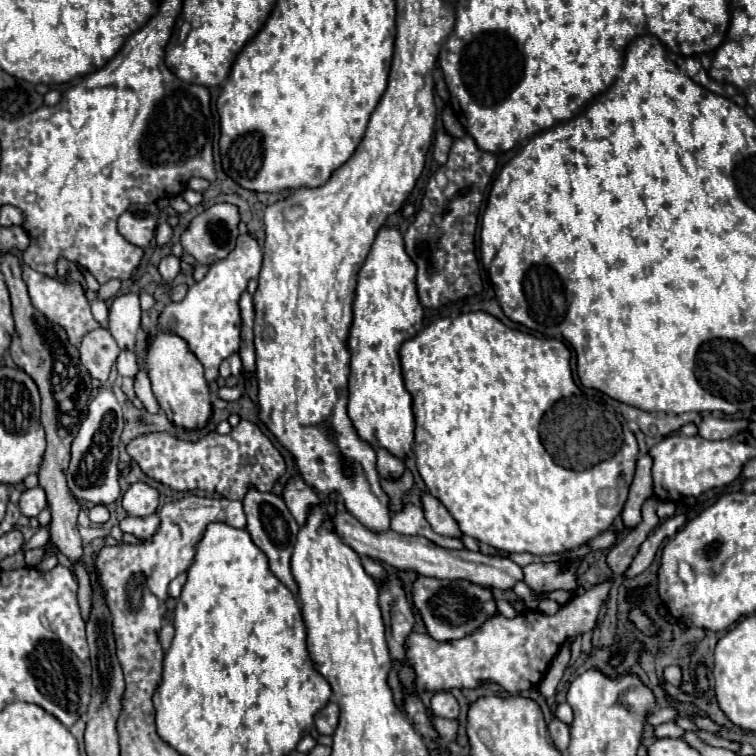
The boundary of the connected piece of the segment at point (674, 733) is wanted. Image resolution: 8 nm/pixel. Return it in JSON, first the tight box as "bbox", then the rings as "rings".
{"bbox":[654,723,684,739],"rings":[[[664,723],[664,725],[658,725],[654,729],[654,737],[672,737],[672,739],[680,739],[684,735],[684,731],[676,725],[676,723]]]}

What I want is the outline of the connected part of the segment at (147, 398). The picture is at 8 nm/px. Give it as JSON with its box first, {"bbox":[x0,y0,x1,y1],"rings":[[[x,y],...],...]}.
{"bbox":[134,369,160,415],"rings":[[[144,369],[134,377],[134,383],[136,383],[136,397],[144,403],[146,411],[152,413],[152,415],[158,413],[160,407],[158,407],[158,401],[156,401],[156,397],[154,397],[152,389],[150,389],[150,381],[148,381],[148,375],[146,375]]]}

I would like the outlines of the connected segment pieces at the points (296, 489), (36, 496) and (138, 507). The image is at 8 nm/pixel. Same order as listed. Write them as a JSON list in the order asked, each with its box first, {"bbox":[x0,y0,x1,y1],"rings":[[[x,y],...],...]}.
[{"bbox":[284,479,320,525],"rings":[[[292,479],[286,489],[284,489],[284,501],[290,509],[290,513],[294,515],[294,519],[298,521],[298,525],[302,525],[306,521],[306,511],[310,505],[320,503],[320,497],[314,495],[314,491],[310,487],[304,485],[302,479]]]},{"bbox":[20,487,46,517],"rings":[[[40,487],[28,489],[20,497],[20,513],[24,517],[38,517],[38,513],[46,507],[46,495]]]},{"bbox":[122,483,158,517],"rings":[[[134,483],[122,499],[122,505],[128,515],[132,517],[148,517],[156,513],[158,509],[158,491],[144,485],[144,483]]]}]

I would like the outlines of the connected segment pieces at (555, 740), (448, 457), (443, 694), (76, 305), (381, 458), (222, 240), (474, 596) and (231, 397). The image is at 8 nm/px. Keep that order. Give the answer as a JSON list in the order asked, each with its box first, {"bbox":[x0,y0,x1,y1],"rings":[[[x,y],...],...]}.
[{"bbox":[548,719,570,755],"rings":[[[552,719],[550,725],[548,725],[548,731],[550,731],[552,745],[554,745],[562,755],[566,755],[566,751],[568,751],[568,741],[570,741],[570,729],[568,729],[568,725],[562,723],[560,719]]]},{"bbox":[400,311,638,555],"rings":[[[476,311],[476,313],[460,314],[456,319],[438,319],[426,329],[422,329],[416,337],[408,339],[400,349],[402,359],[402,375],[406,389],[412,395],[412,411],[414,411],[414,423],[416,423],[416,439],[414,439],[414,453],[416,453],[416,465],[418,473],[428,493],[434,495],[458,521],[460,531],[464,535],[474,537],[480,543],[486,543],[498,551],[504,553],[532,553],[532,555],[550,555],[550,553],[562,553],[576,549],[578,545],[588,543],[602,531],[606,531],[612,521],[622,513],[624,503],[628,499],[628,487],[634,477],[636,469],[636,457],[638,457],[638,443],[634,433],[624,427],[616,413],[610,409],[604,409],[604,415],[592,415],[590,407],[582,405],[580,389],[576,387],[572,379],[570,369],[570,349],[566,343],[558,339],[538,339],[524,331],[514,331],[500,323],[496,317]]]},{"bbox":[430,691,460,719],"rings":[[[440,691],[432,697],[432,703],[430,703],[430,709],[434,715],[438,717],[450,717],[450,719],[456,719],[458,713],[460,713],[460,705],[458,701],[454,699],[452,693],[448,691]]]},{"bbox":[22,265,100,345],"rings":[[[22,265],[22,279],[24,279],[24,283],[28,285],[28,293],[30,293],[32,305],[34,305],[42,315],[46,315],[50,321],[62,325],[62,327],[66,329],[66,333],[68,333],[70,343],[80,345],[80,339],[82,339],[90,329],[100,327],[100,325],[94,321],[94,317],[92,317],[92,313],[90,313],[90,305],[88,305],[88,301],[86,301],[86,297],[84,297],[84,291],[82,291],[82,287],[80,287],[78,283],[70,283],[70,287],[68,287],[68,285],[64,285],[64,283],[58,281],[58,279],[46,277],[46,275],[42,275],[42,273],[34,271],[34,269],[30,269],[28,265]]]},{"bbox":[376,449,404,481],"rings":[[[378,449],[376,451],[378,459],[376,459],[376,471],[380,475],[380,479],[386,479],[386,481],[396,481],[402,477],[404,473],[404,463],[396,457],[392,457],[388,451],[384,449]]]},{"bbox":[182,203,238,265],"rings":[[[218,203],[196,215],[182,233],[184,251],[190,253],[198,265],[214,265],[228,257],[236,247],[238,237],[238,209],[228,203]]]},{"bbox":[412,575,498,641],"rings":[[[418,575],[412,585],[412,603],[418,609],[426,631],[436,641],[454,641],[476,633],[492,615],[498,615],[494,595],[488,587],[464,583],[464,579],[432,579]]]},{"bbox":[218,384,244,401],"rings":[[[239,384],[235,387],[222,387],[222,389],[218,391],[218,397],[224,399],[224,401],[236,401],[236,399],[239,399],[242,396],[244,391],[244,384]]]}]

